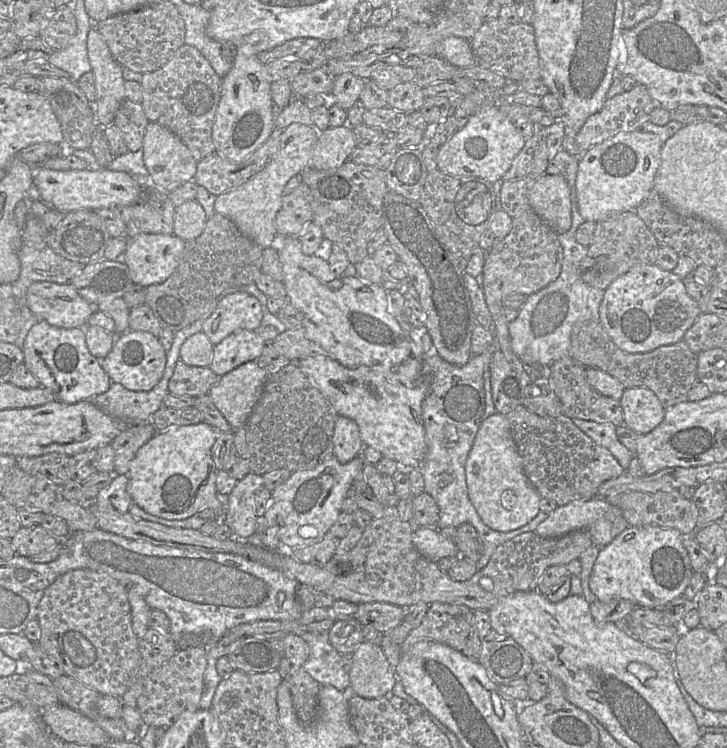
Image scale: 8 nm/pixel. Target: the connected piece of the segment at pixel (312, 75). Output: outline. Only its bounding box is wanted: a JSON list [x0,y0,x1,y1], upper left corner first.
[291,64,335,101]

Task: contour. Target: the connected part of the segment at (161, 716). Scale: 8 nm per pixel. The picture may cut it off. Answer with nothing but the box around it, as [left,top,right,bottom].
[137,647,206,728]

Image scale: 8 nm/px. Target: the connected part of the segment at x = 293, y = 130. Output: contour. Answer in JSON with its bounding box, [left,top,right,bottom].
[216,123,319,249]

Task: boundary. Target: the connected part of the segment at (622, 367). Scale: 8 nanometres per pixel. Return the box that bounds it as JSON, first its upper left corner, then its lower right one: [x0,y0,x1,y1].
[569,321,698,408]

